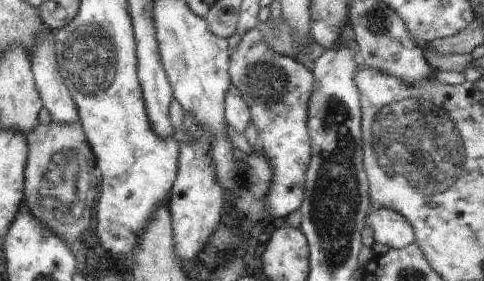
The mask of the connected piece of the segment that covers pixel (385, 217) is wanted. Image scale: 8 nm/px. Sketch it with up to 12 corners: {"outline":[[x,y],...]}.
{"outline":[[390,208],[369,212],[375,242],[390,249],[416,240],[408,220]]}

